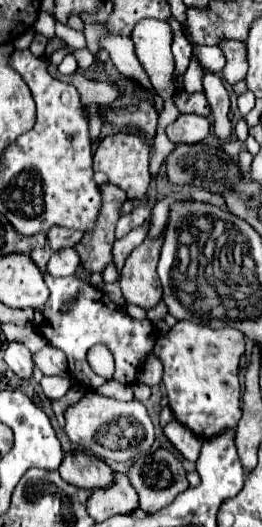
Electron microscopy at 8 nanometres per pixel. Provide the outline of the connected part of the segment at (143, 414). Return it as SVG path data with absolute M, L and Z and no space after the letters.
M87 391L75 405L67 407L65 411L65 433L71 439L71 443L77 443L81 447L85 447L87 451L91 451L93 455L105 459L105 461L131 461L137 455L145 455L149 453L151 445L153 445L153 423L151 417L145 409L145 405L137 399L123 403L117 401L113 397L105 397L97 391Z

